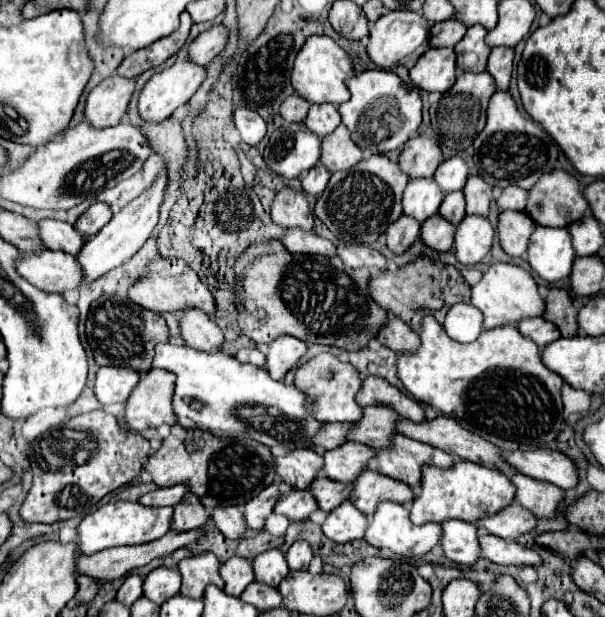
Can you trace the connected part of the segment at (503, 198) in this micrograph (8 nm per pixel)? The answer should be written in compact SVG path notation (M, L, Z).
M507 186L503 188L501 196L497 198L497 206L499 210L525 210L525 202L527 202L527 192L519 190L519 186Z

